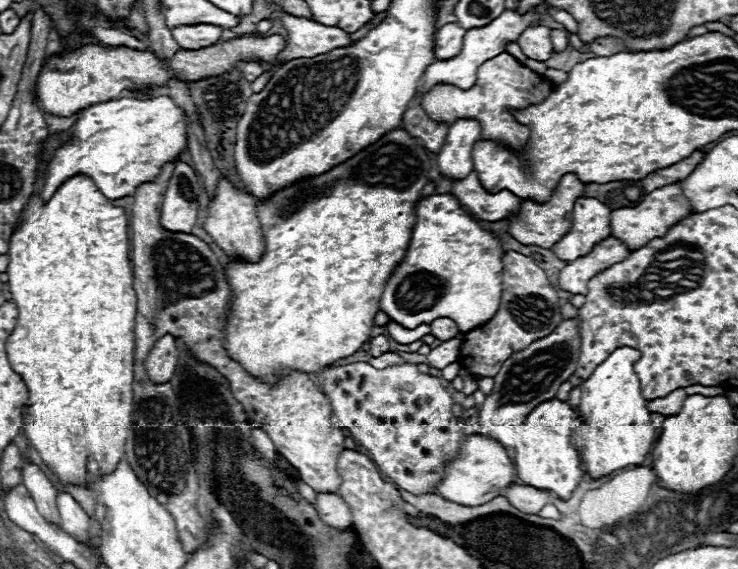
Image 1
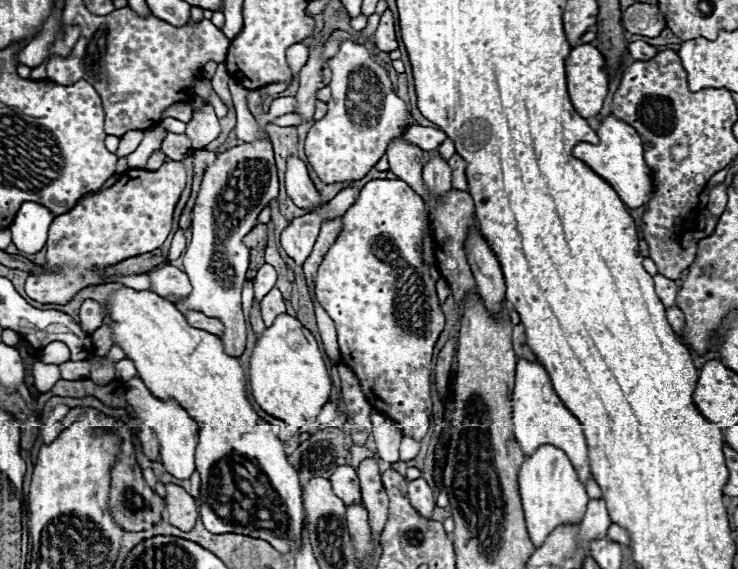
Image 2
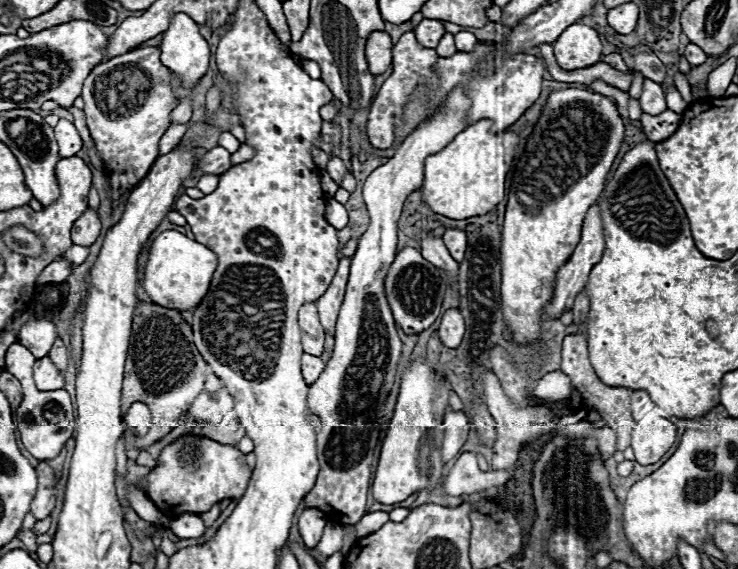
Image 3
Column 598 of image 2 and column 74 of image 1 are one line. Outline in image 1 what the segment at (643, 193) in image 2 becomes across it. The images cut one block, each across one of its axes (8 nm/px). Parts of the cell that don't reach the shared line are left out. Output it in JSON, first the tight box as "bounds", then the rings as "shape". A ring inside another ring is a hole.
{"bounds":[40,96,186,202],"shape":[[[168,96],[152,100],[122,98],[82,110],[68,136],[74,138],[74,142],[68,140],[56,148],[48,162],[44,186],[40,190],[44,202],[52,198],[62,182],[78,174],[92,178],[108,200],[132,196],[142,182],[156,180],[166,162],[180,158],[182,148],[186,146],[186,122],[182,110]]]}

